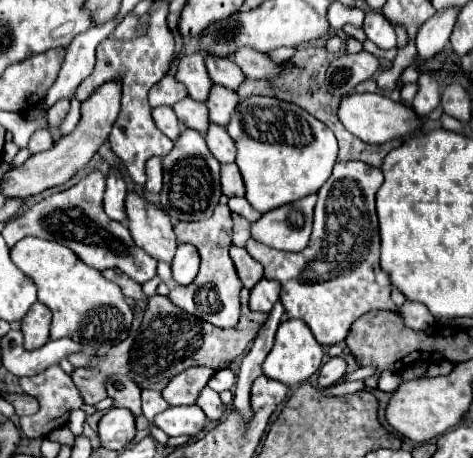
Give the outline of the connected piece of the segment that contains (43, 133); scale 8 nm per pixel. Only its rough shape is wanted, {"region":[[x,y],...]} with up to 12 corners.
{"region":[[38,129],[28,143],[30,153],[50,149],[54,139],[48,129]]}

